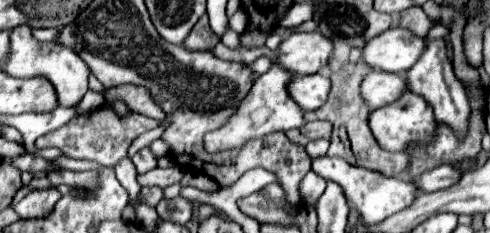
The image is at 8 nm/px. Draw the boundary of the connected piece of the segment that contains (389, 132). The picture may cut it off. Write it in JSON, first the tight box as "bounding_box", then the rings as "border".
{"bounding_box":[368,92,436,152],"border":[[[406,92],[400,100],[372,110],[368,116],[368,124],[370,124],[372,134],[376,136],[378,144],[384,150],[404,152],[410,142],[428,142],[432,138],[432,132],[436,128],[436,118],[434,118],[432,108],[424,102],[424,98],[420,98],[412,92]]]}

